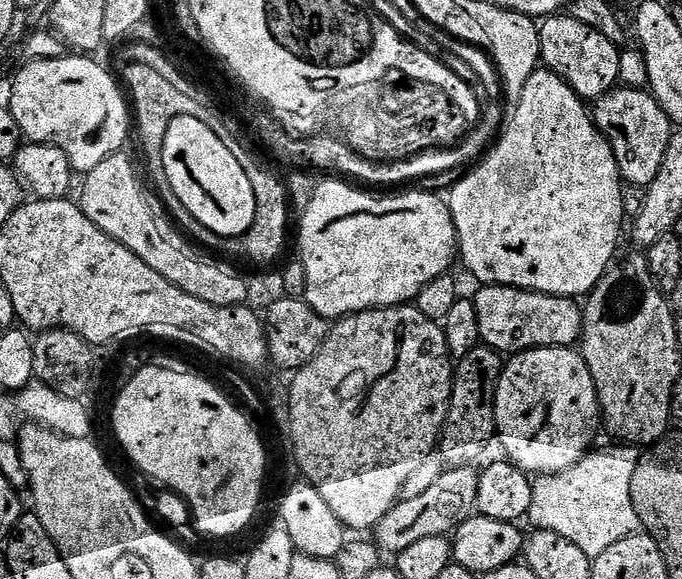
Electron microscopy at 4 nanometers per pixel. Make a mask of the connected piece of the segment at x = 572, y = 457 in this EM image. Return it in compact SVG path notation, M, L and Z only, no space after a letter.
M532 348L532 456L515 456L511 463L529 474L564 474L589 455L596 431L602 428L602 407L595 377L583 355L572 348Z

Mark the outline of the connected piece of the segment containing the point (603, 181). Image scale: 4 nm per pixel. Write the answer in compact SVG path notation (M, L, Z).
M542 70L533 76L530 85L532 86L532 160L528 160L526 164L522 164L522 160L516 162L512 168L508 168L508 172L502 178L498 178L498 182L494 182L490 186L480 186L478 178L472 180L465 175L460 178L460 181L456 180L447 193L449 196L446 196L446 203L452 211L456 226L458 252L462 257L462 264L464 260L464 268L472 273L481 285L521 288L527 292L541 292L551 296L584 298L596 289L596 285L604 276L608 275L613 267L612 259L616 256L616 247L620 244L620 231L624 228L625 188L620 174L620 163L616 161L616 155L612 147L608 145L608 140L597 128L589 105L562 77L557 76L554 72Z

